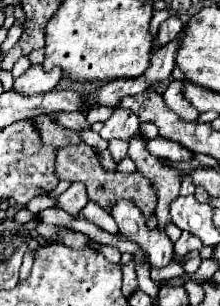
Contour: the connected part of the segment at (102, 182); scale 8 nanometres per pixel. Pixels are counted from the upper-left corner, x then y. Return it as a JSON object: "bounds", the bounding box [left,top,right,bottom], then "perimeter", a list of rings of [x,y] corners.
{"bounds":[56,143,158,219],"perimeter":[[[78,143],[78,145],[66,145],[62,149],[56,151],[56,177],[58,181],[80,181],[86,185],[86,193],[88,193],[88,199],[98,203],[104,211],[110,213],[110,209],[122,201],[122,199],[128,199],[132,201],[146,219],[150,219],[154,215],[154,209],[156,209],[156,203],[158,203],[158,197],[154,193],[154,185],[150,185],[150,181],[146,179],[144,173],[120,173],[120,171],[106,171],[98,159],[98,153],[86,145],[86,143]]]}

